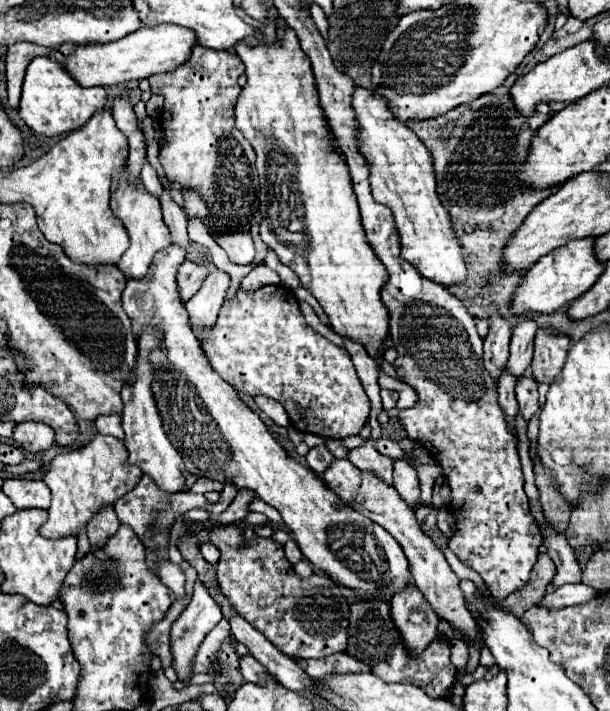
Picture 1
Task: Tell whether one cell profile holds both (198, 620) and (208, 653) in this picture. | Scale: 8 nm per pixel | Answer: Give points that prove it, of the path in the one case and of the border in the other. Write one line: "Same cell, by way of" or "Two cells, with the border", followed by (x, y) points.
Two cells, with the border (191, 676), (192, 663), (204, 637), (224, 617)

